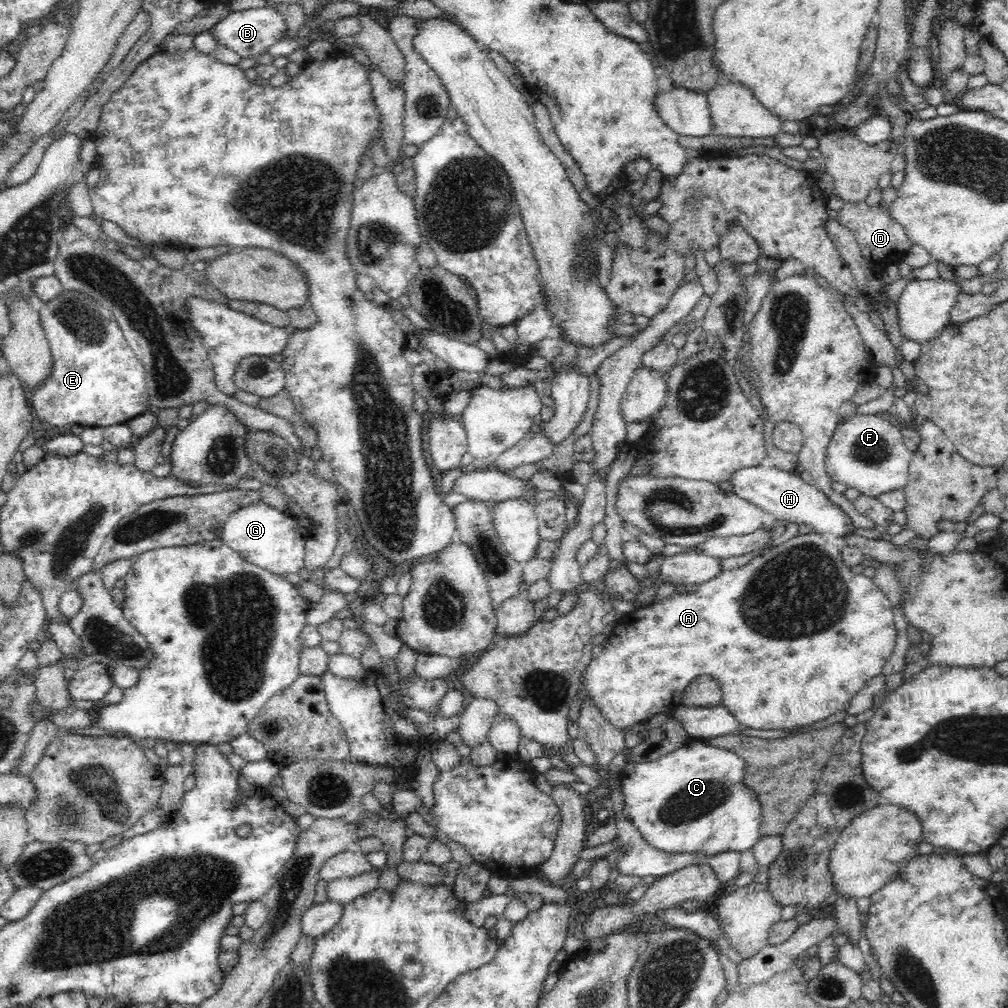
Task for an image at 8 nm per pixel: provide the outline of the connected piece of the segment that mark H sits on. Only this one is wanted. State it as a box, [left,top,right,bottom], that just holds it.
[729,465,856,541]

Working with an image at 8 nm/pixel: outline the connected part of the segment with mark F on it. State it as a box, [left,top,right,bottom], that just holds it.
[825,413,912,497]

